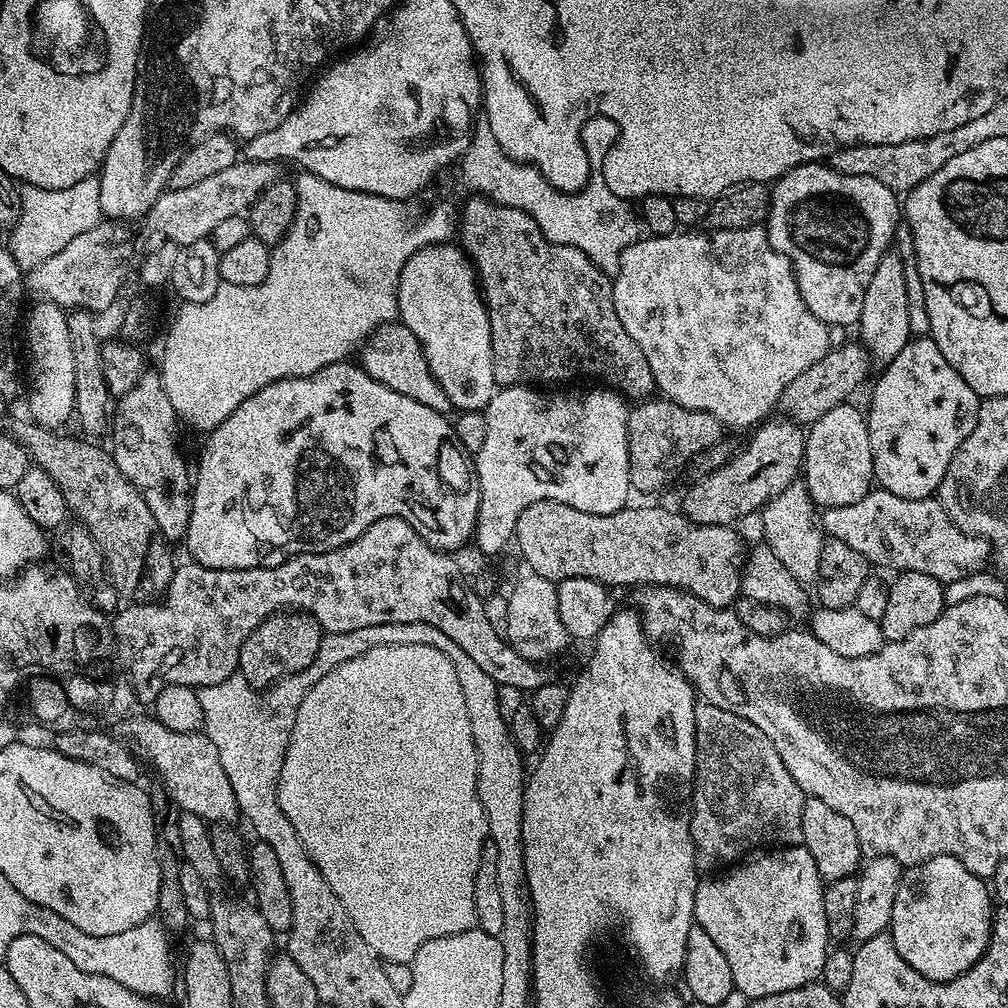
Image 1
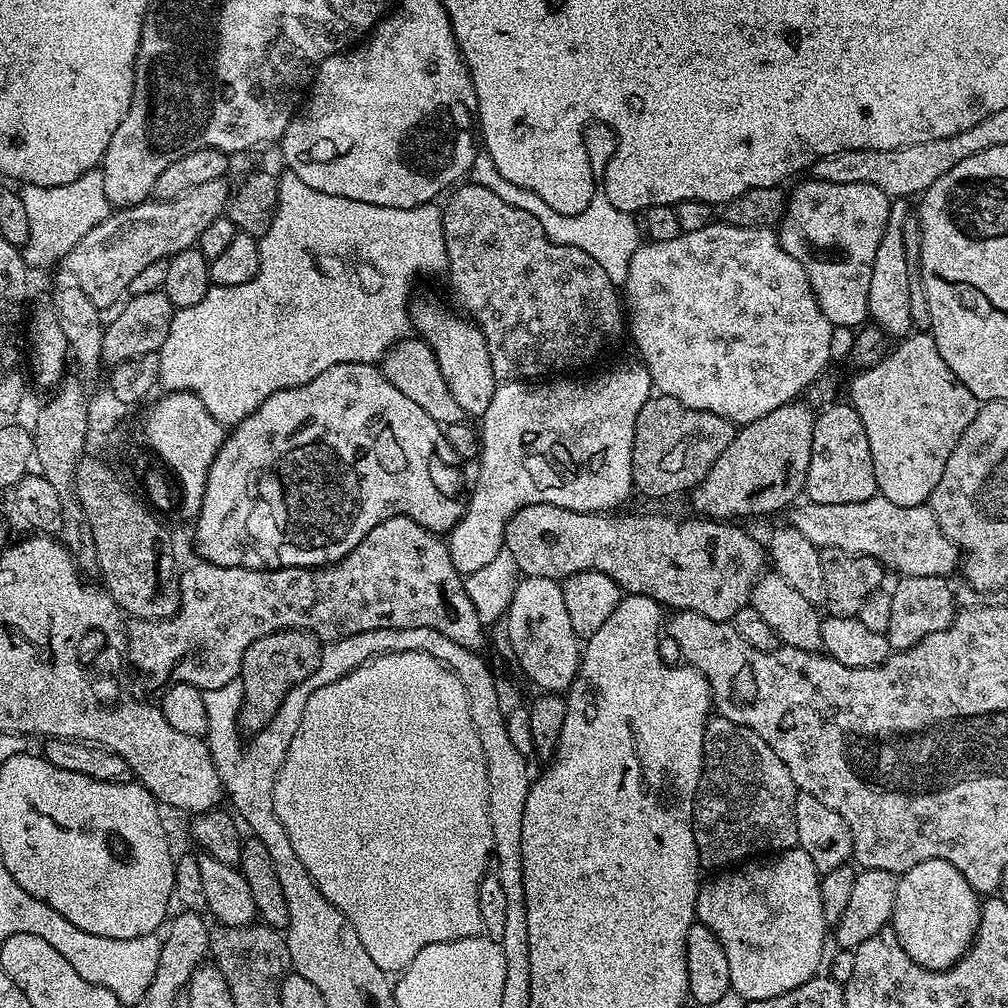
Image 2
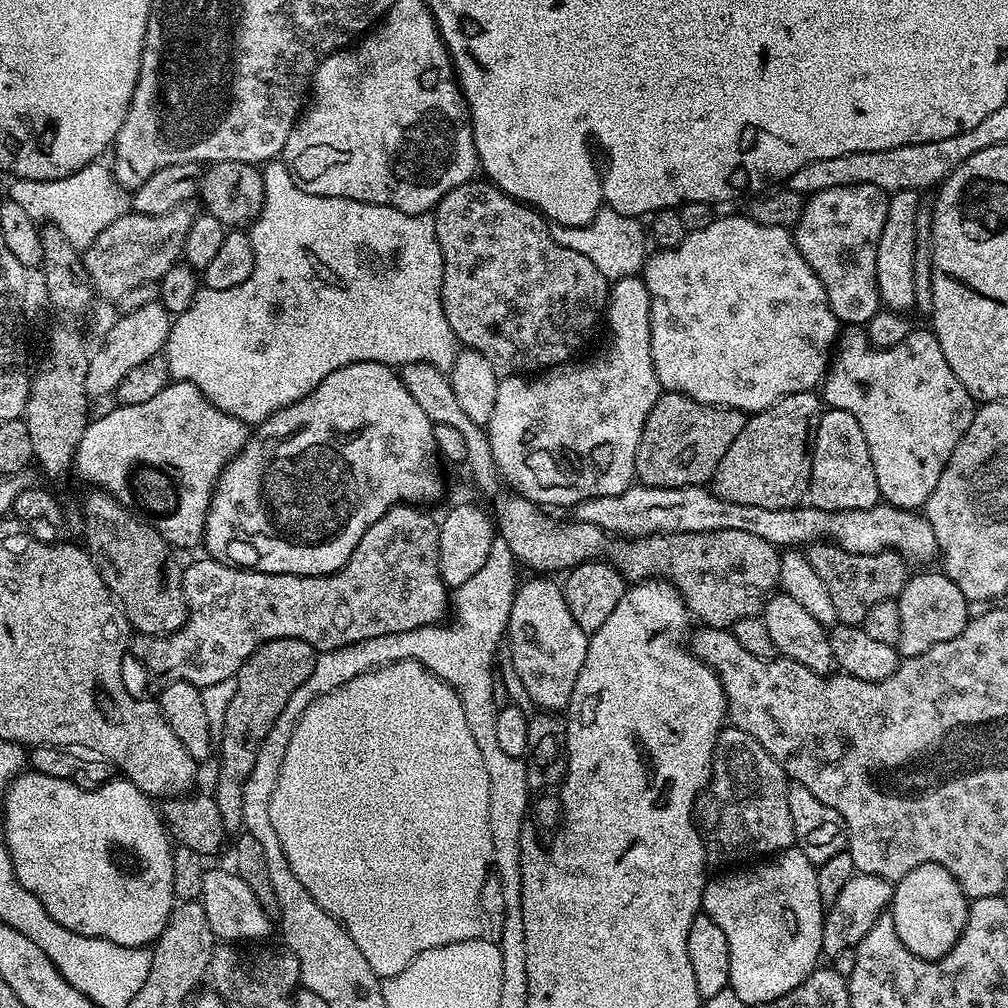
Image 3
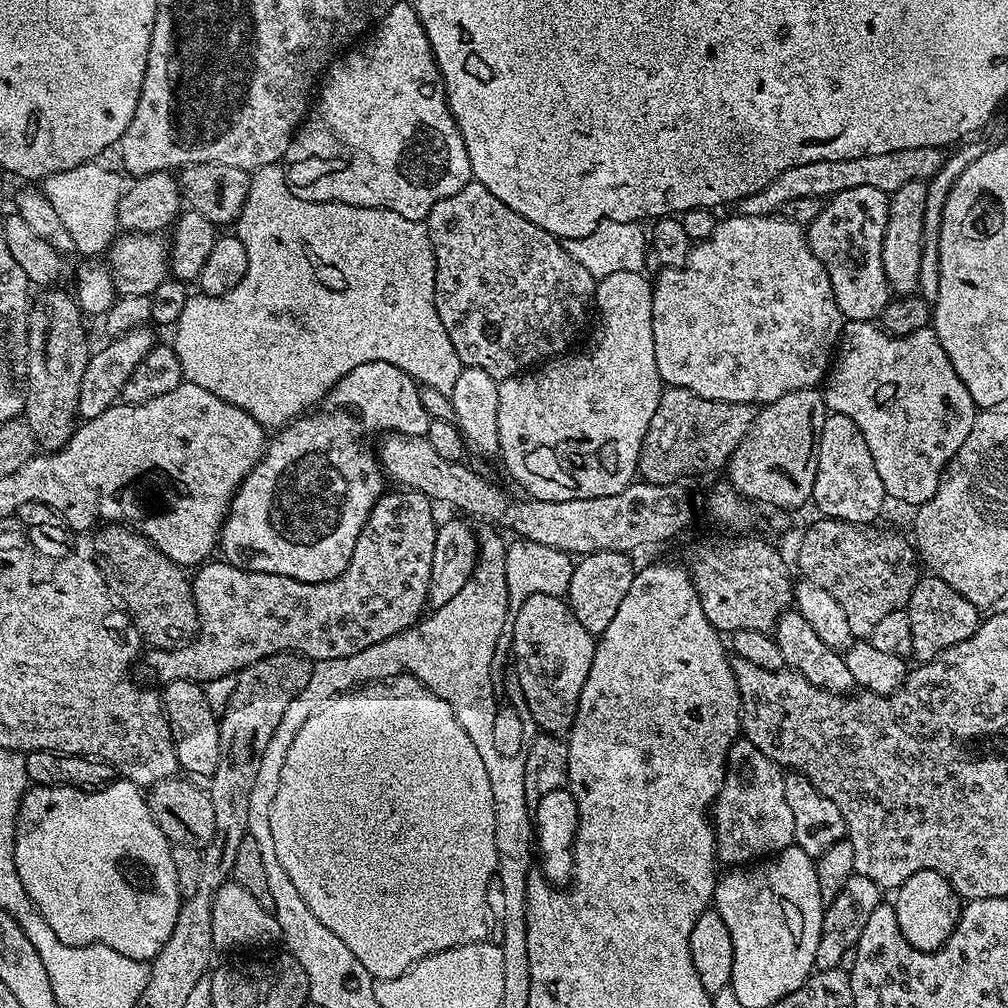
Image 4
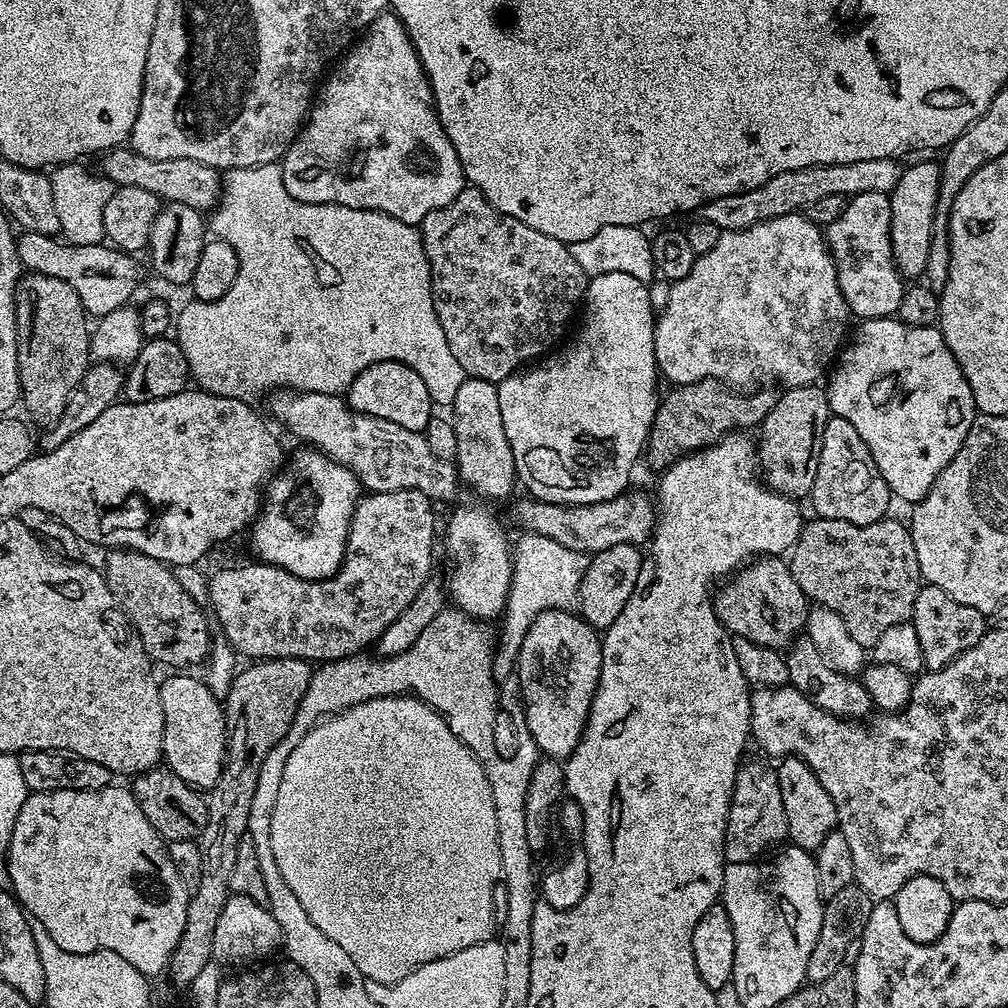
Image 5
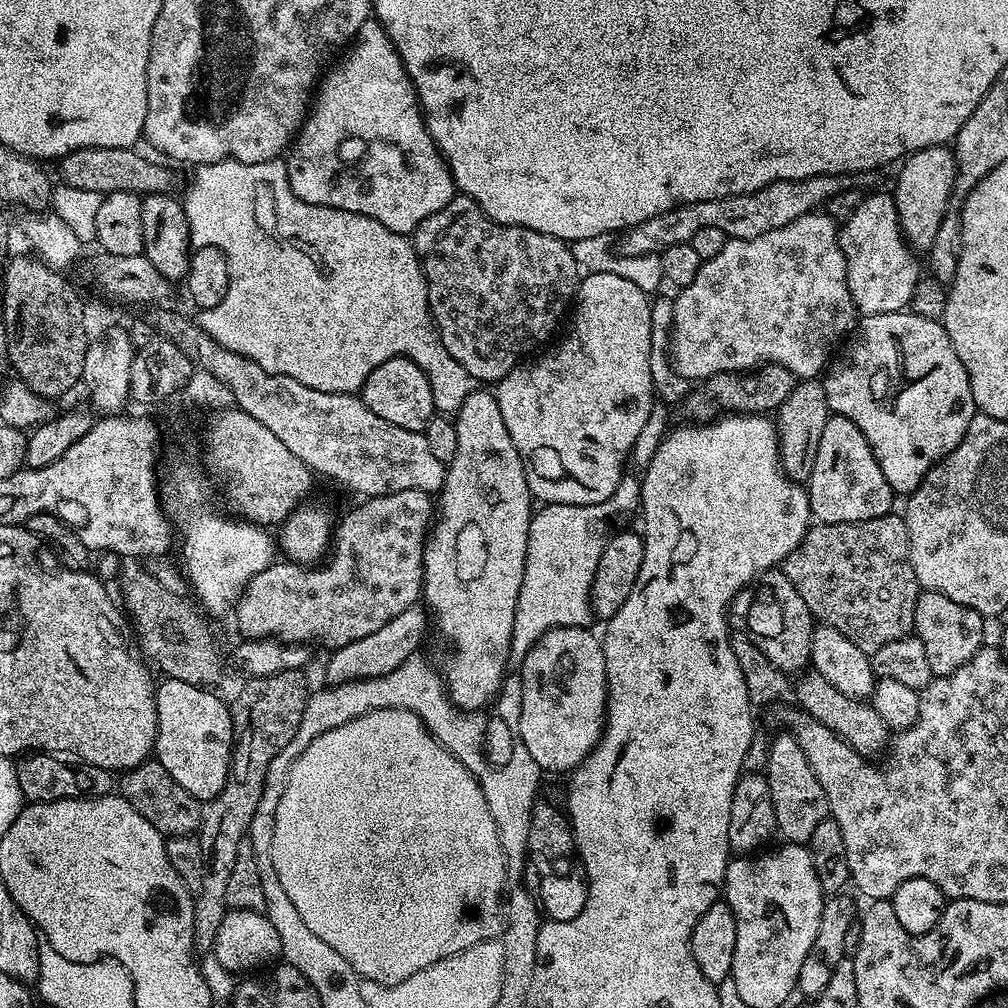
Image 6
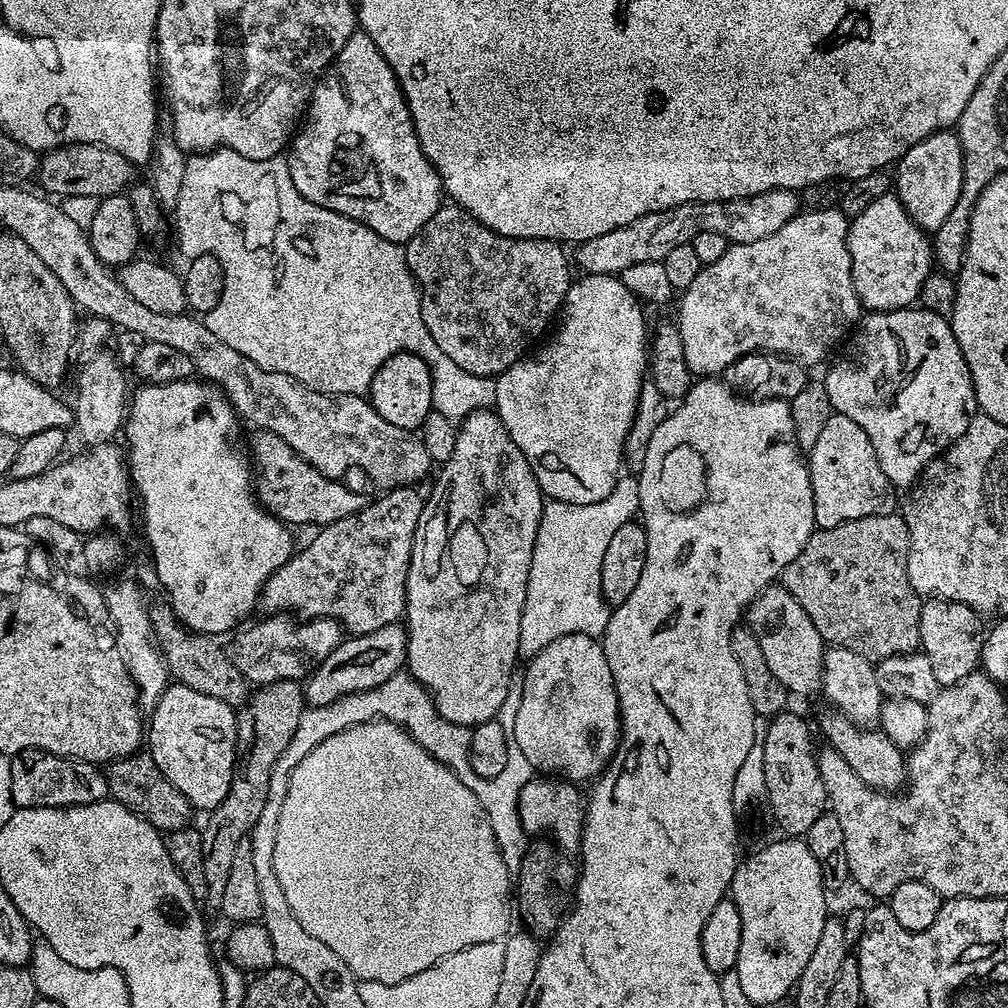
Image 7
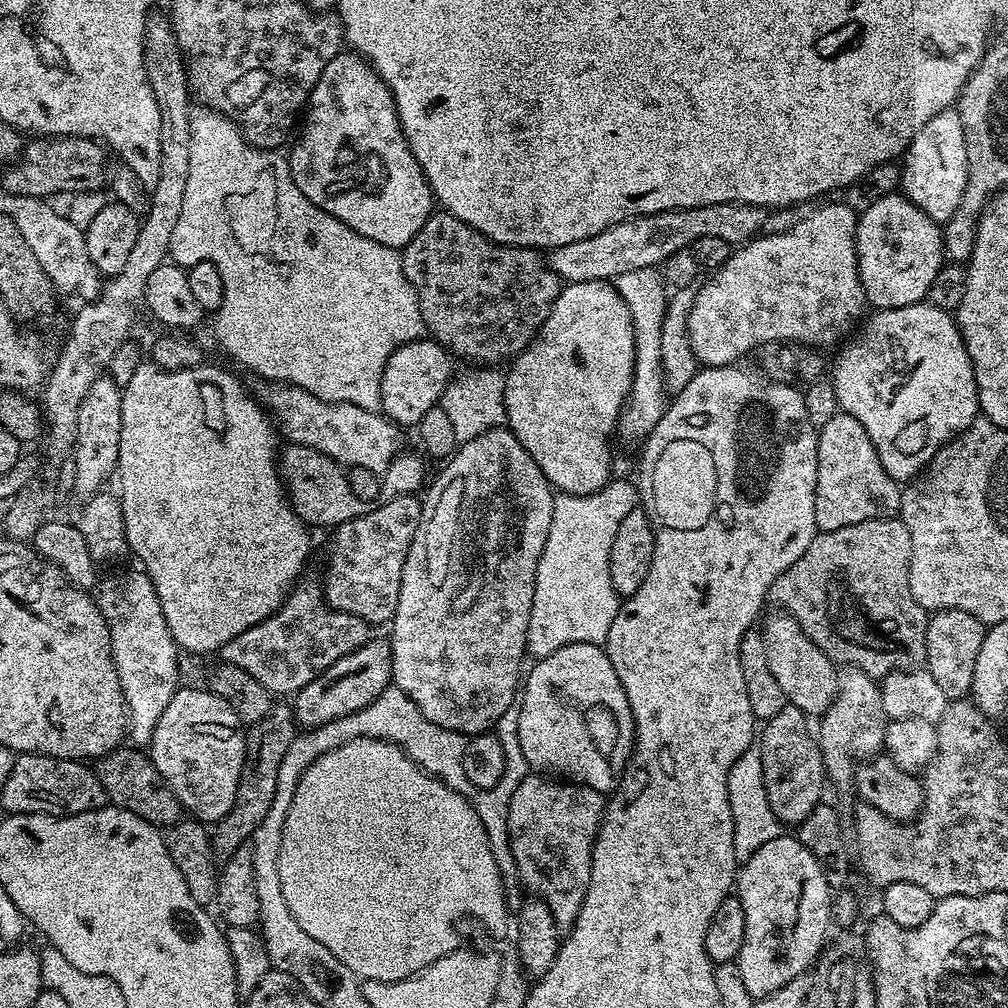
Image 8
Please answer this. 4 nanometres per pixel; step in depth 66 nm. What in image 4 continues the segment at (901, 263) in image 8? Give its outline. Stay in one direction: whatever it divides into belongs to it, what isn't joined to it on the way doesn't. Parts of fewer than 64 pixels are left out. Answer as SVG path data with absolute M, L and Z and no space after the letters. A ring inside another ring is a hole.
M854 186L850 190L842 190L827 197L818 218L814 218L814 222L807 225L808 245L818 258L818 262L822 262L830 278L834 302L838 302L838 310L844 315L845 321L875 321L888 305L890 289L886 282L886 270L882 270L882 238L886 234L888 198L889 193L874 190L874 186Z

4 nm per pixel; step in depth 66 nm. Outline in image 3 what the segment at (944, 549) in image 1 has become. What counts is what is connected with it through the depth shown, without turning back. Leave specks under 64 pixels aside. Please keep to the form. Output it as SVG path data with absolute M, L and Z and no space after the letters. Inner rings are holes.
M636 482L622 494L583 500L575 505L574 512L577 521L593 523L612 538L653 536L656 532L746 530L746 534L758 534L758 538L766 538L766 542L777 546L808 546L825 540L845 548L847 552L896 552L908 562L932 560L938 556L934 530L923 514L906 508L893 508L883 502L866 510L841 512L827 512L811 506L766 510L758 506L727 504L715 492L698 484L681 488L651 488Z

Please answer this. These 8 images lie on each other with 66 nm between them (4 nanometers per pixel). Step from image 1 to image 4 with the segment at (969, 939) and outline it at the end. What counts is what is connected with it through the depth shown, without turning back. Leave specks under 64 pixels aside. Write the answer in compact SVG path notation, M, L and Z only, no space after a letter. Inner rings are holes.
M918 870L918 874L910 874L910 878L906 878L906 882L895 889L894 896L898 926L906 942L923 952L941 948L946 938L950 938L962 907L962 901L950 882L934 870Z

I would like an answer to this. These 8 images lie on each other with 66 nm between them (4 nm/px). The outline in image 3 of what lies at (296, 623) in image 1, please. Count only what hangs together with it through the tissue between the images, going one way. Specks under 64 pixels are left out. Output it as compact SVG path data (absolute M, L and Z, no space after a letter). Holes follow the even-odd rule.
M278 638L258 646L250 658L235 674L236 689L234 698L228 703L224 715L224 726L218 736L218 756L220 752L220 777L216 780L214 799L224 819L225 829L239 825L242 821L242 790L246 778L250 778L250 770L254 770L254 762L258 758L258 750L270 734L274 722L286 710L286 702L290 702L290 694L314 674L317 651L298 638Z

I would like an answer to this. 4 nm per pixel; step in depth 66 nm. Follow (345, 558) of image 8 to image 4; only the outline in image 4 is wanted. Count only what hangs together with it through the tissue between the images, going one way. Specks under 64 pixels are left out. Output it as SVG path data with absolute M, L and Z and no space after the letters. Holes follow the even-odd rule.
M411 490L385 491L380 501L370 510L370 514L366 518L366 526L362 526L362 534L358 534L358 542L354 542L354 554L350 558L346 570L342 570L342 574L330 582L307 584L306 582L298 582L294 578L286 578L282 574L266 574L265 572L251 572L245 568L235 568L234 565L227 562L219 562L220 564L205 562L199 565L195 569L196 576L194 572L190 583L192 585L196 609L198 610L200 627L196 629L196 635L187 644L182 644L178 648L161 648L150 652L151 656L148 664L156 671L156 676L160 679L159 683L165 685L175 680L207 682L222 676L232 676L239 672L240 669L279 652L294 652L308 657L313 662L325 660L326 658L346 658L346 654L358 654L358 650L366 650L366 646L374 646L394 634L405 632L406 629L417 623L426 612L430 566L434 558L434 542L436 541L436 530L438 527L438 519L436 520L435 514L432 513L432 508L434 508L433 501L423 496L420 492L413 492Z

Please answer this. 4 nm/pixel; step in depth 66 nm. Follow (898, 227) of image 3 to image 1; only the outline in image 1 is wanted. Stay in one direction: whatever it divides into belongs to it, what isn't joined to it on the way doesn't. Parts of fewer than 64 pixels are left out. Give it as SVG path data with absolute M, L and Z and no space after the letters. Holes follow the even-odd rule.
M894 250L884 253L878 262L878 270L870 278L870 286L866 286L866 298L862 298L862 314L858 321L860 328L859 343L864 345L869 357L878 362L877 365L889 364L908 341L913 339L910 330L908 302L906 302L906 272L902 270L902 260Z

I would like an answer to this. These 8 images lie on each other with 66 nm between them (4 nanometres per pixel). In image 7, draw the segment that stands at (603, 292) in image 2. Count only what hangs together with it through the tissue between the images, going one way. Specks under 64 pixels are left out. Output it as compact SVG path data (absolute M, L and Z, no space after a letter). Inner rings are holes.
M459 206L440 207L434 214L434 218L430 218L430 222L426 222L426 226L422 226L422 230L418 230L418 234L414 234L414 238L410 238L408 243L403 245L403 250L406 262L412 271L412 276L416 279L416 285L420 287L422 322L426 322L426 330L430 330L430 338L434 338L434 342L438 342L438 347L441 348L442 354L447 354L454 363L462 366L462 370L485 378L495 378L499 376L500 373L505 372L511 364L522 359L526 352L524 343L526 343L528 339L537 339L536 341L539 341L541 339L539 336L542 335L544 331L546 331L545 333L549 331L554 317L561 311L564 299L568 293L568 287L573 282L574 273L568 269L568 260L570 264L569 253L567 256L560 248L563 247L554 240L531 240L530 238L518 238L515 240L509 236L498 234L494 230L482 226L482 222L478 222L474 217L469 216L468 213Z

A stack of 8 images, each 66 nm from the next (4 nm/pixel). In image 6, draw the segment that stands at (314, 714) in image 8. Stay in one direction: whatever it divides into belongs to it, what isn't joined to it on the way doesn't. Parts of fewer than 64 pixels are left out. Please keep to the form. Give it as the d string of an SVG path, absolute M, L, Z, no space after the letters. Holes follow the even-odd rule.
M414 603L402 614L390 618L386 626L374 630L374 634L366 634L366 638L358 638L358 642L350 642L346 646L335 649L324 668L325 681L328 684L341 684L347 680L365 680L390 674L390 670L398 670L402 662L421 651L420 643L424 640L424 627L430 624L430 616L419 603Z

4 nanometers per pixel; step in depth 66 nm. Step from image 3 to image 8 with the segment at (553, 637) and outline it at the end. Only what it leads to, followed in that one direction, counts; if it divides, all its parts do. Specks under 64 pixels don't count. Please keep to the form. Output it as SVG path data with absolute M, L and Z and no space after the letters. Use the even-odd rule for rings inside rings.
M578 642L562 646L549 656L537 659L534 664L523 677L522 695L518 700L520 713L516 716L516 740L524 755L523 763L537 773L611 793L633 755L636 723L626 690L622 682L618 682L618 674L614 674L607 652L601 645Z

